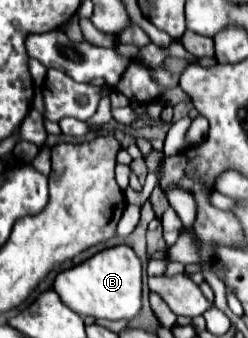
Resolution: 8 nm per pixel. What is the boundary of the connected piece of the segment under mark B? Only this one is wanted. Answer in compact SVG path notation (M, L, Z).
M119 244L97 252L89 260L69 270L59 272L53 280L53 290L63 300L63 304L67 304L81 318L95 316L107 320L131 320L141 310L141 274L143 266L139 256L133 252L133 248Z

